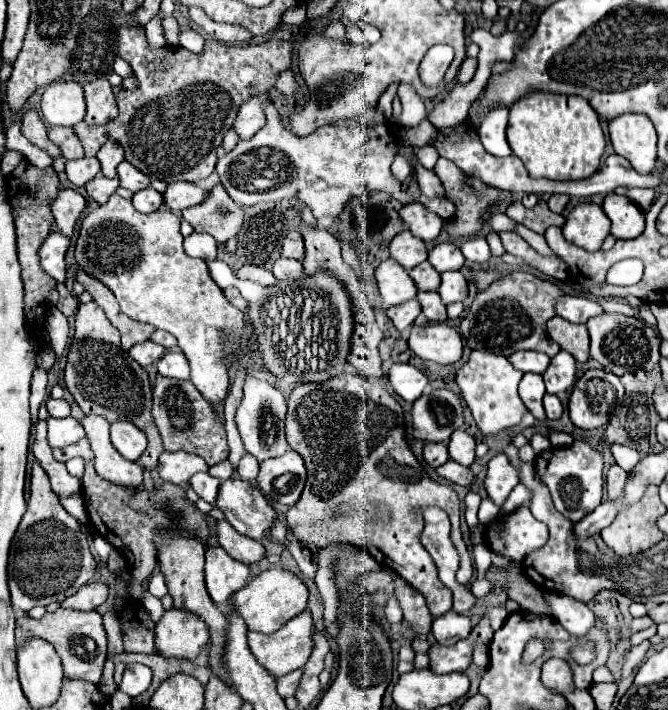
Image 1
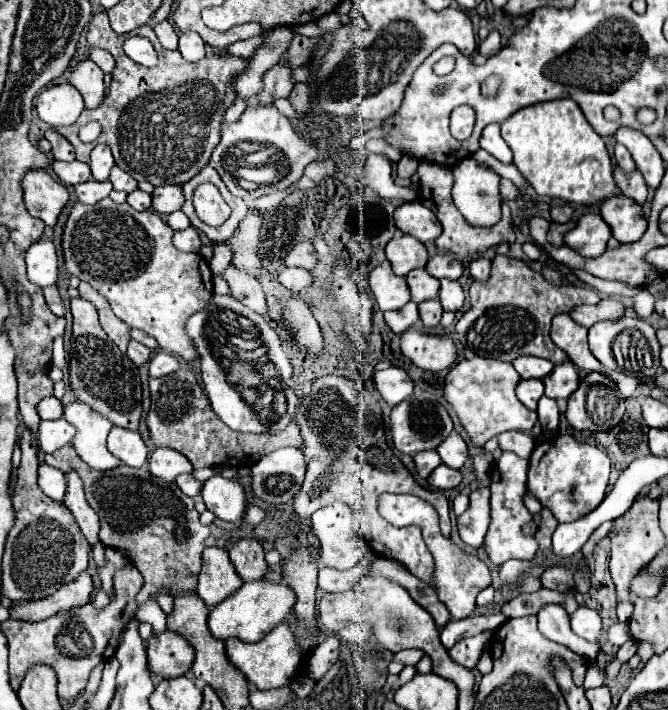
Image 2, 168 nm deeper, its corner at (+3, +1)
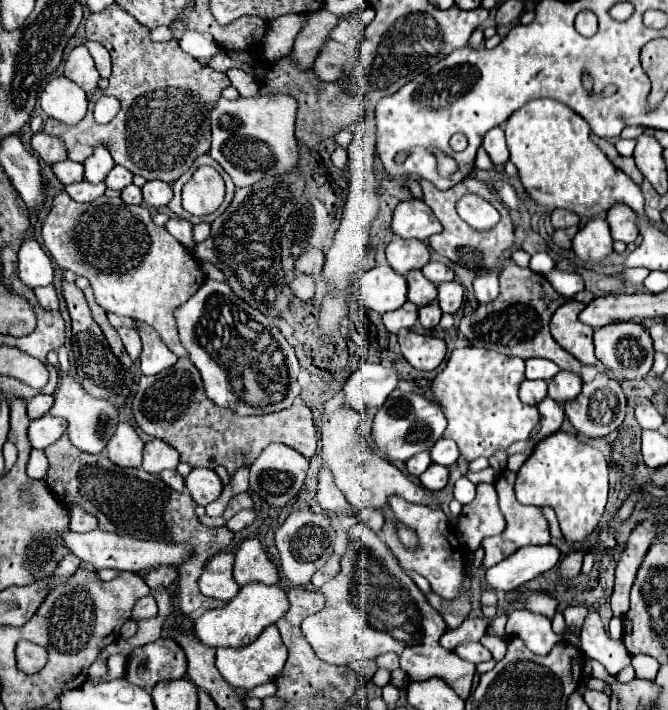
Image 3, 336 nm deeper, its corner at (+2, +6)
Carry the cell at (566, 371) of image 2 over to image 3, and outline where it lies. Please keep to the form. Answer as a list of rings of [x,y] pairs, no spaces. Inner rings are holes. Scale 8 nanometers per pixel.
[[[560,371],[554,381],[548,383],[548,395],[558,401],[558,403],[566,403],[570,399],[574,399],[582,389],[582,379],[578,373],[566,373]]]

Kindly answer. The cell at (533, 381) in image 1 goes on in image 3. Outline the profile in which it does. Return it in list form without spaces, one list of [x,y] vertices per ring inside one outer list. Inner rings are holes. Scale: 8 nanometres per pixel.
[[[522,381],[520,385],[520,399],[528,405],[538,405],[546,397],[546,381]]]

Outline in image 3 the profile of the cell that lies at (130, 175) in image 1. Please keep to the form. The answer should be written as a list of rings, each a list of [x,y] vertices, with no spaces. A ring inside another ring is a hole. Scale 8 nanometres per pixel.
[[[114,165],[112,171],[110,171],[108,177],[106,177],[106,185],[108,185],[110,189],[122,191],[122,189],[128,187],[130,183],[132,183],[132,173],[130,173],[128,169],[124,169],[122,165]]]

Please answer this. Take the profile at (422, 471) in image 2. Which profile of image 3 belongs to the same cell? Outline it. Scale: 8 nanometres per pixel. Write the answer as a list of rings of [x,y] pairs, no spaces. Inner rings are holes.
[[[418,453],[418,455],[410,457],[410,461],[406,461],[408,473],[412,473],[412,475],[422,475],[430,465],[432,465],[430,453]]]

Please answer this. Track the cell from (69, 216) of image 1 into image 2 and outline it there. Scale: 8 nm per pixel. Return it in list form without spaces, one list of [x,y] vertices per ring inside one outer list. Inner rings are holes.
[[[43,168],[27,170],[21,186],[27,212],[33,218],[43,220],[47,226],[55,226],[57,216],[69,200],[67,188],[55,182]]]

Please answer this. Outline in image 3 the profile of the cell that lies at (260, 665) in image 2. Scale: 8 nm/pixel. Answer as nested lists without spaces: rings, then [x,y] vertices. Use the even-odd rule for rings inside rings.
[[[270,625],[266,627],[260,637],[242,647],[242,649],[230,649],[230,647],[220,647],[216,651],[216,667],[218,671],[222,673],[222,677],[236,689],[244,689],[244,691],[250,691],[252,687],[256,685],[262,685],[262,683],[268,683],[268,681],[274,681],[278,677],[278,673],[282,673],[284,669],[284,663],[286,663],[286,657],[288,657],[288,649],[286,645],[282,643],[282,637],[278,633],[278,627],[276,625]]]

